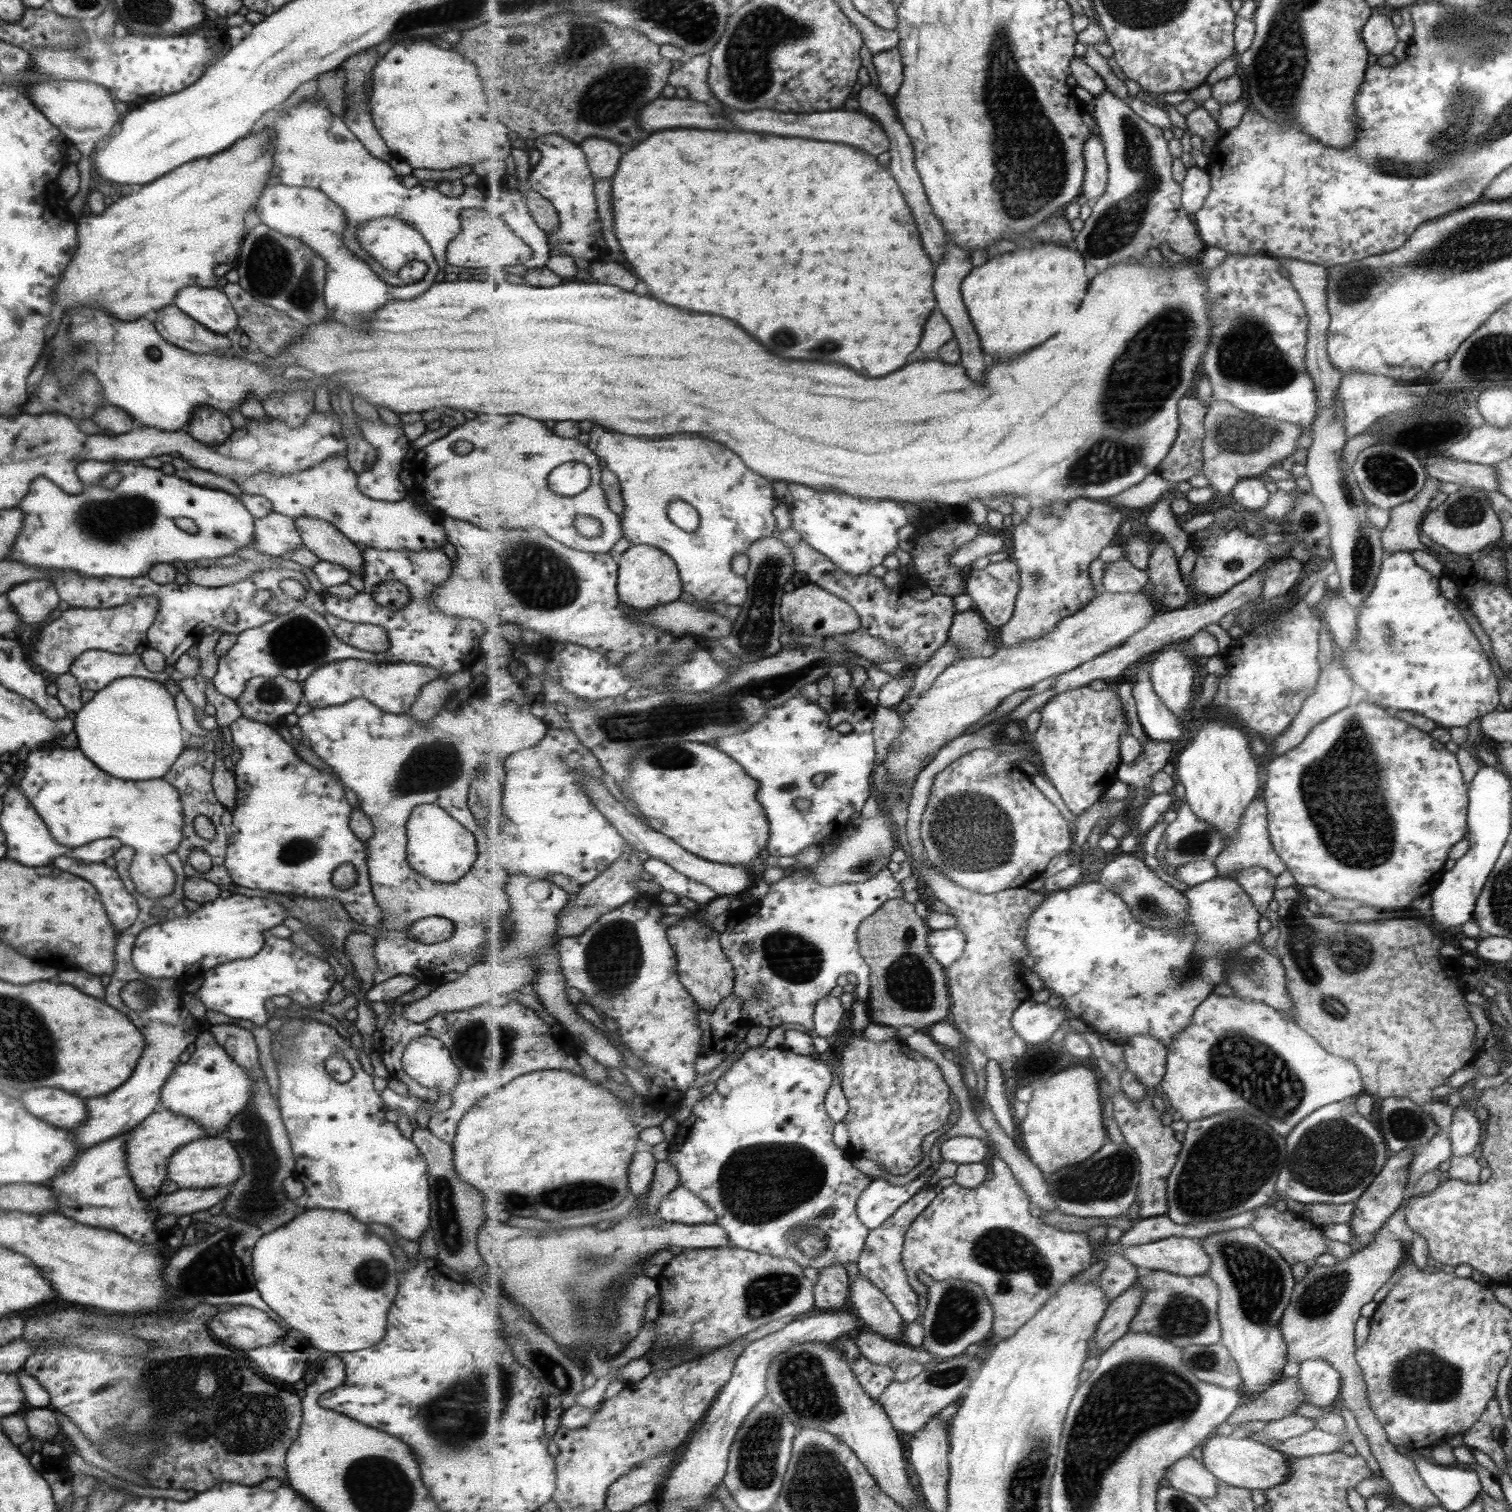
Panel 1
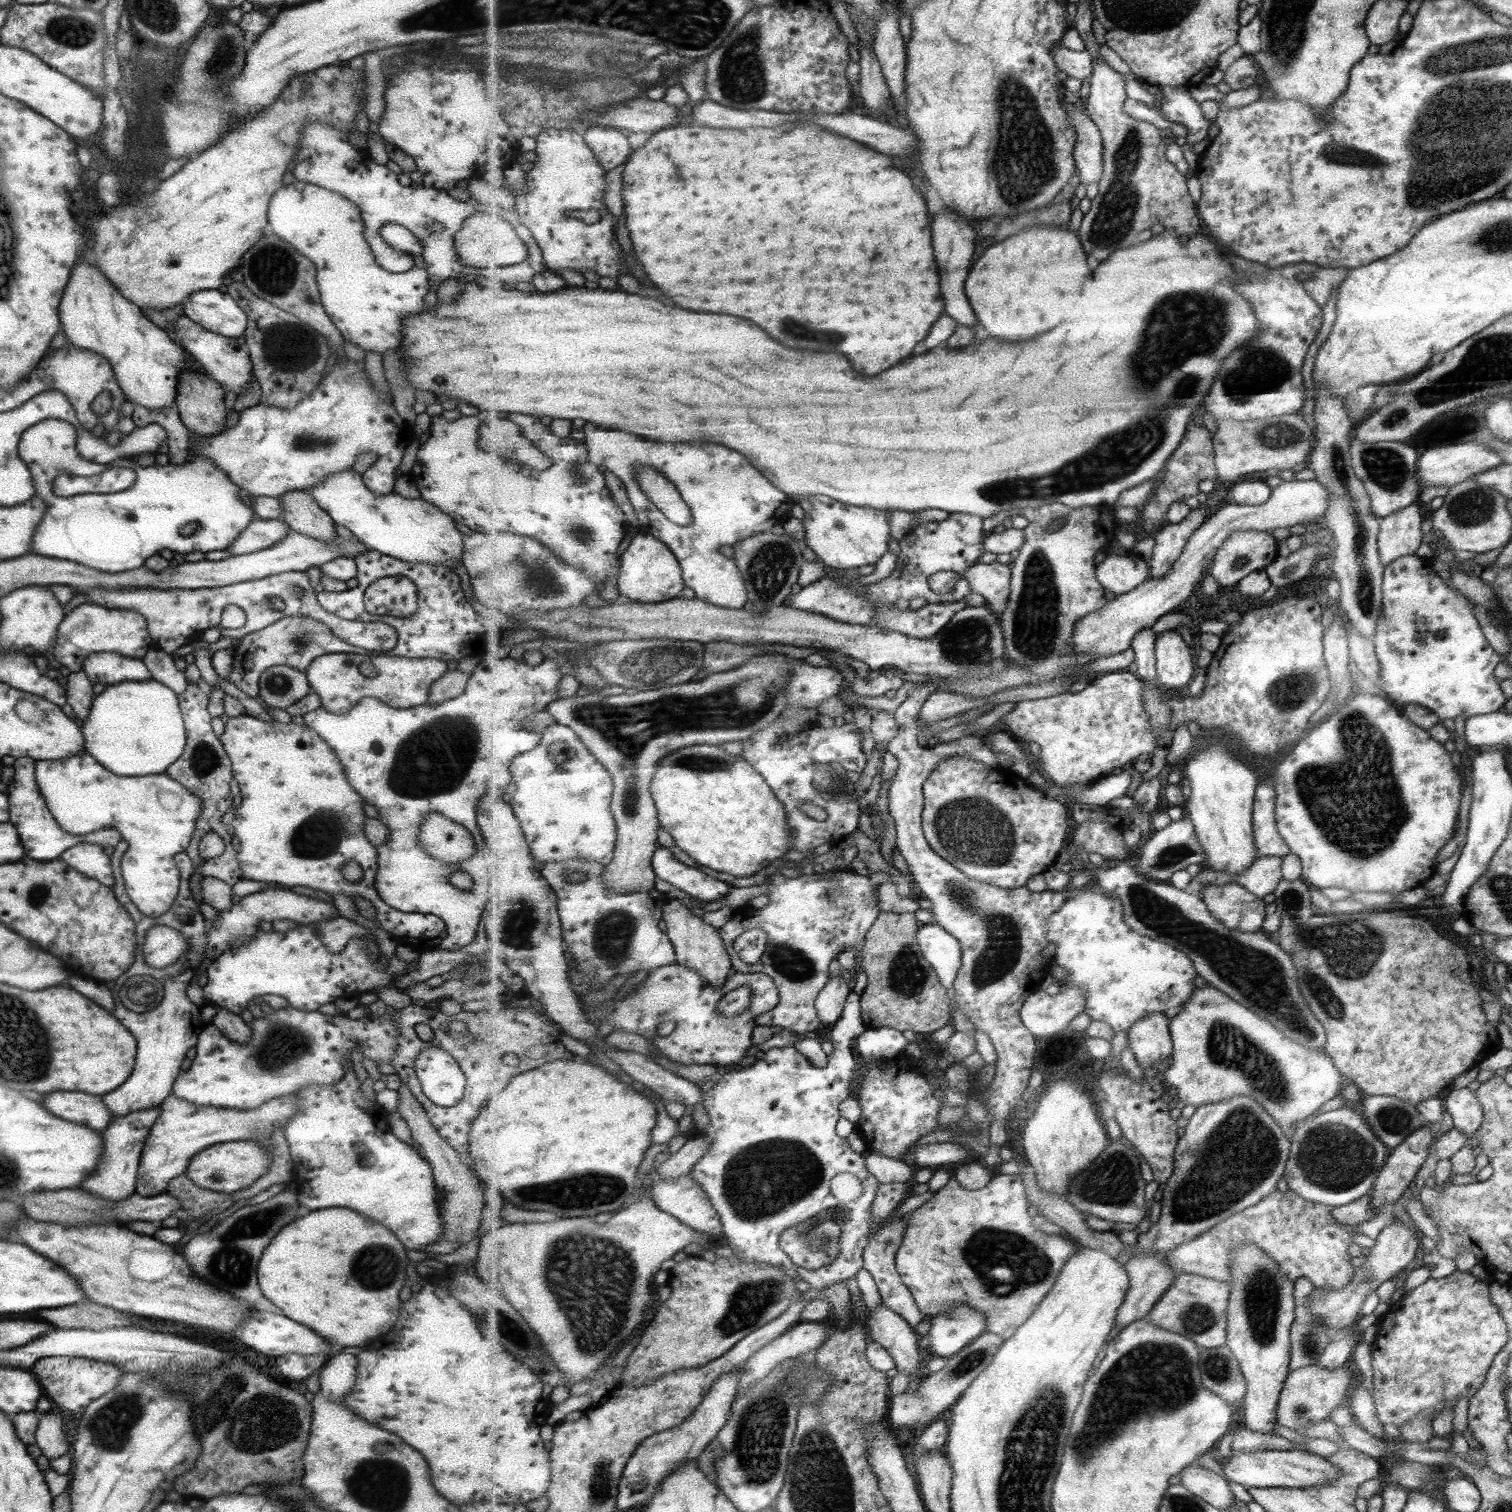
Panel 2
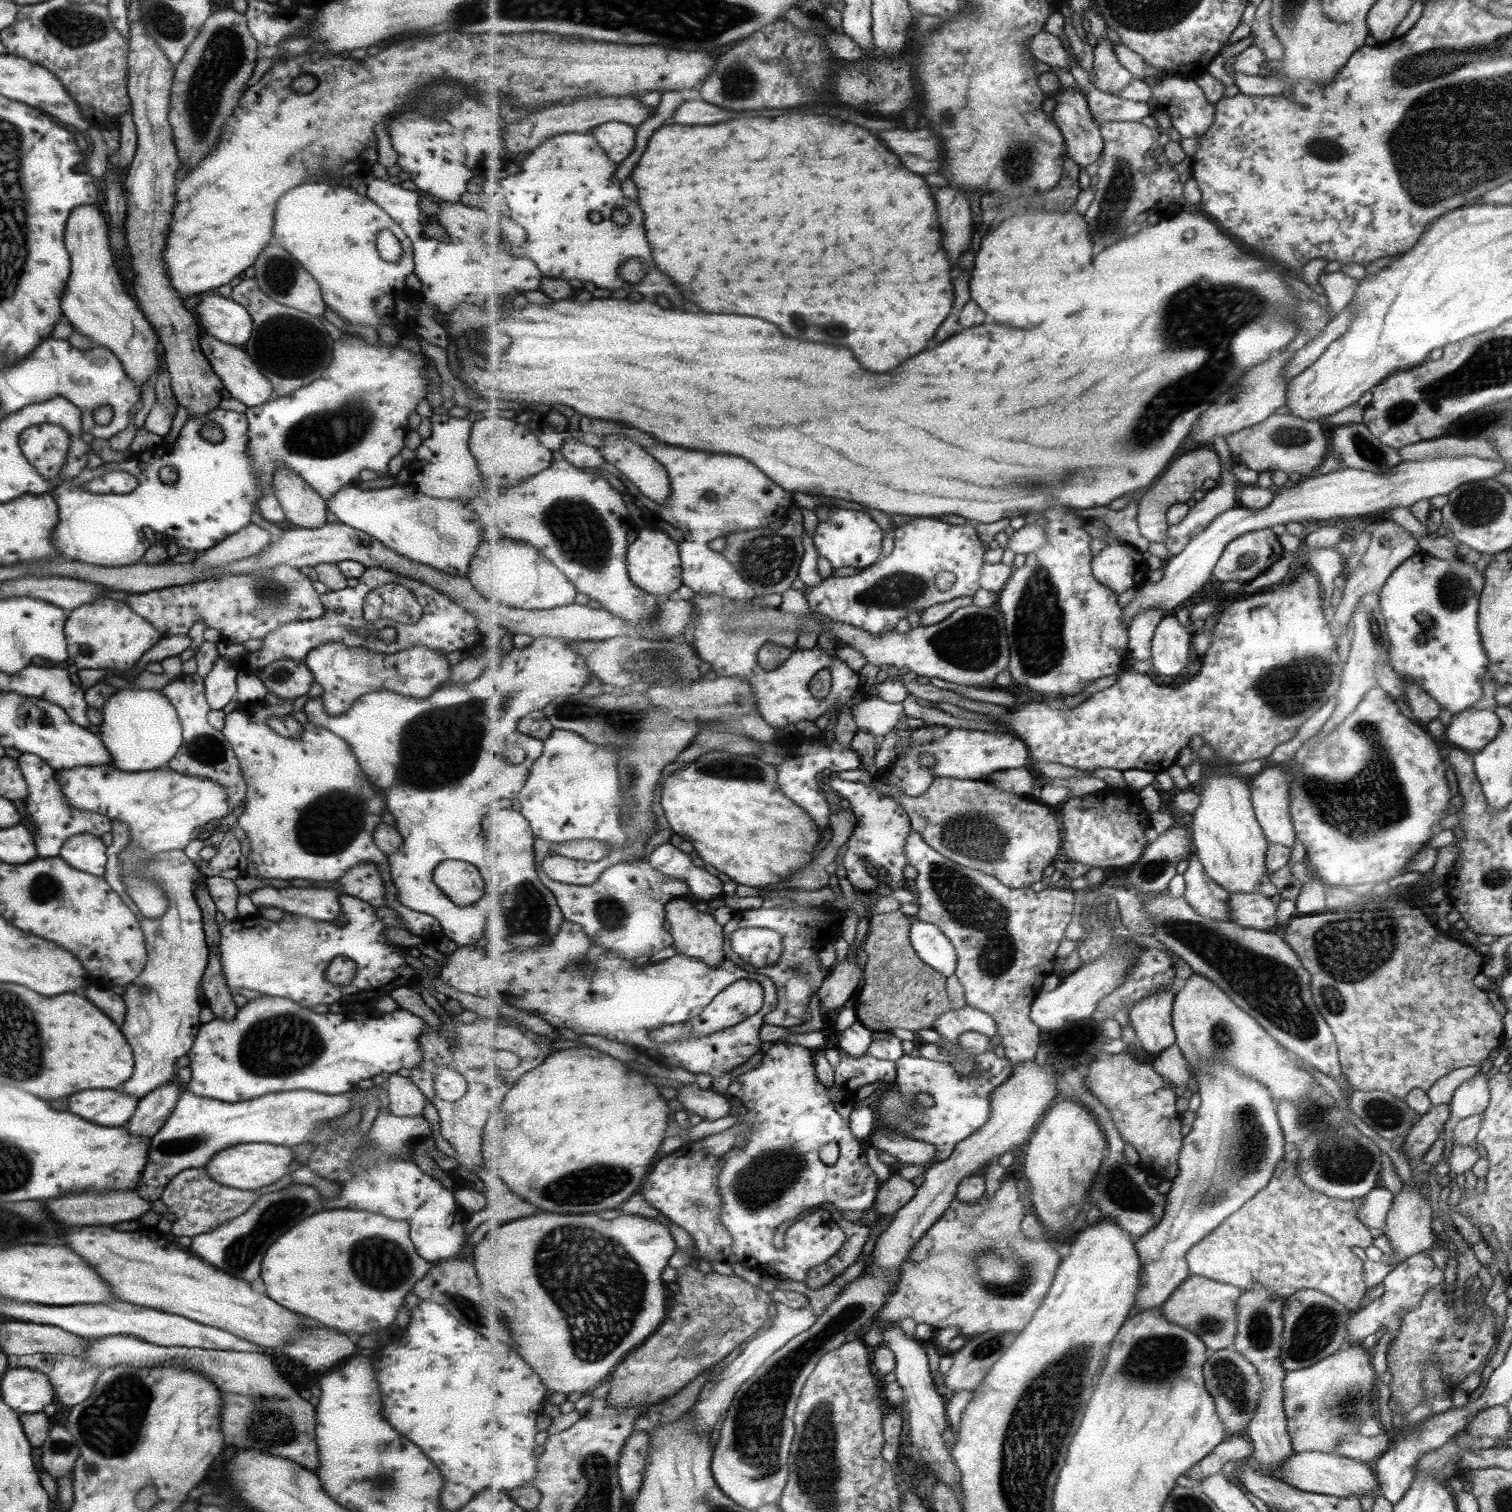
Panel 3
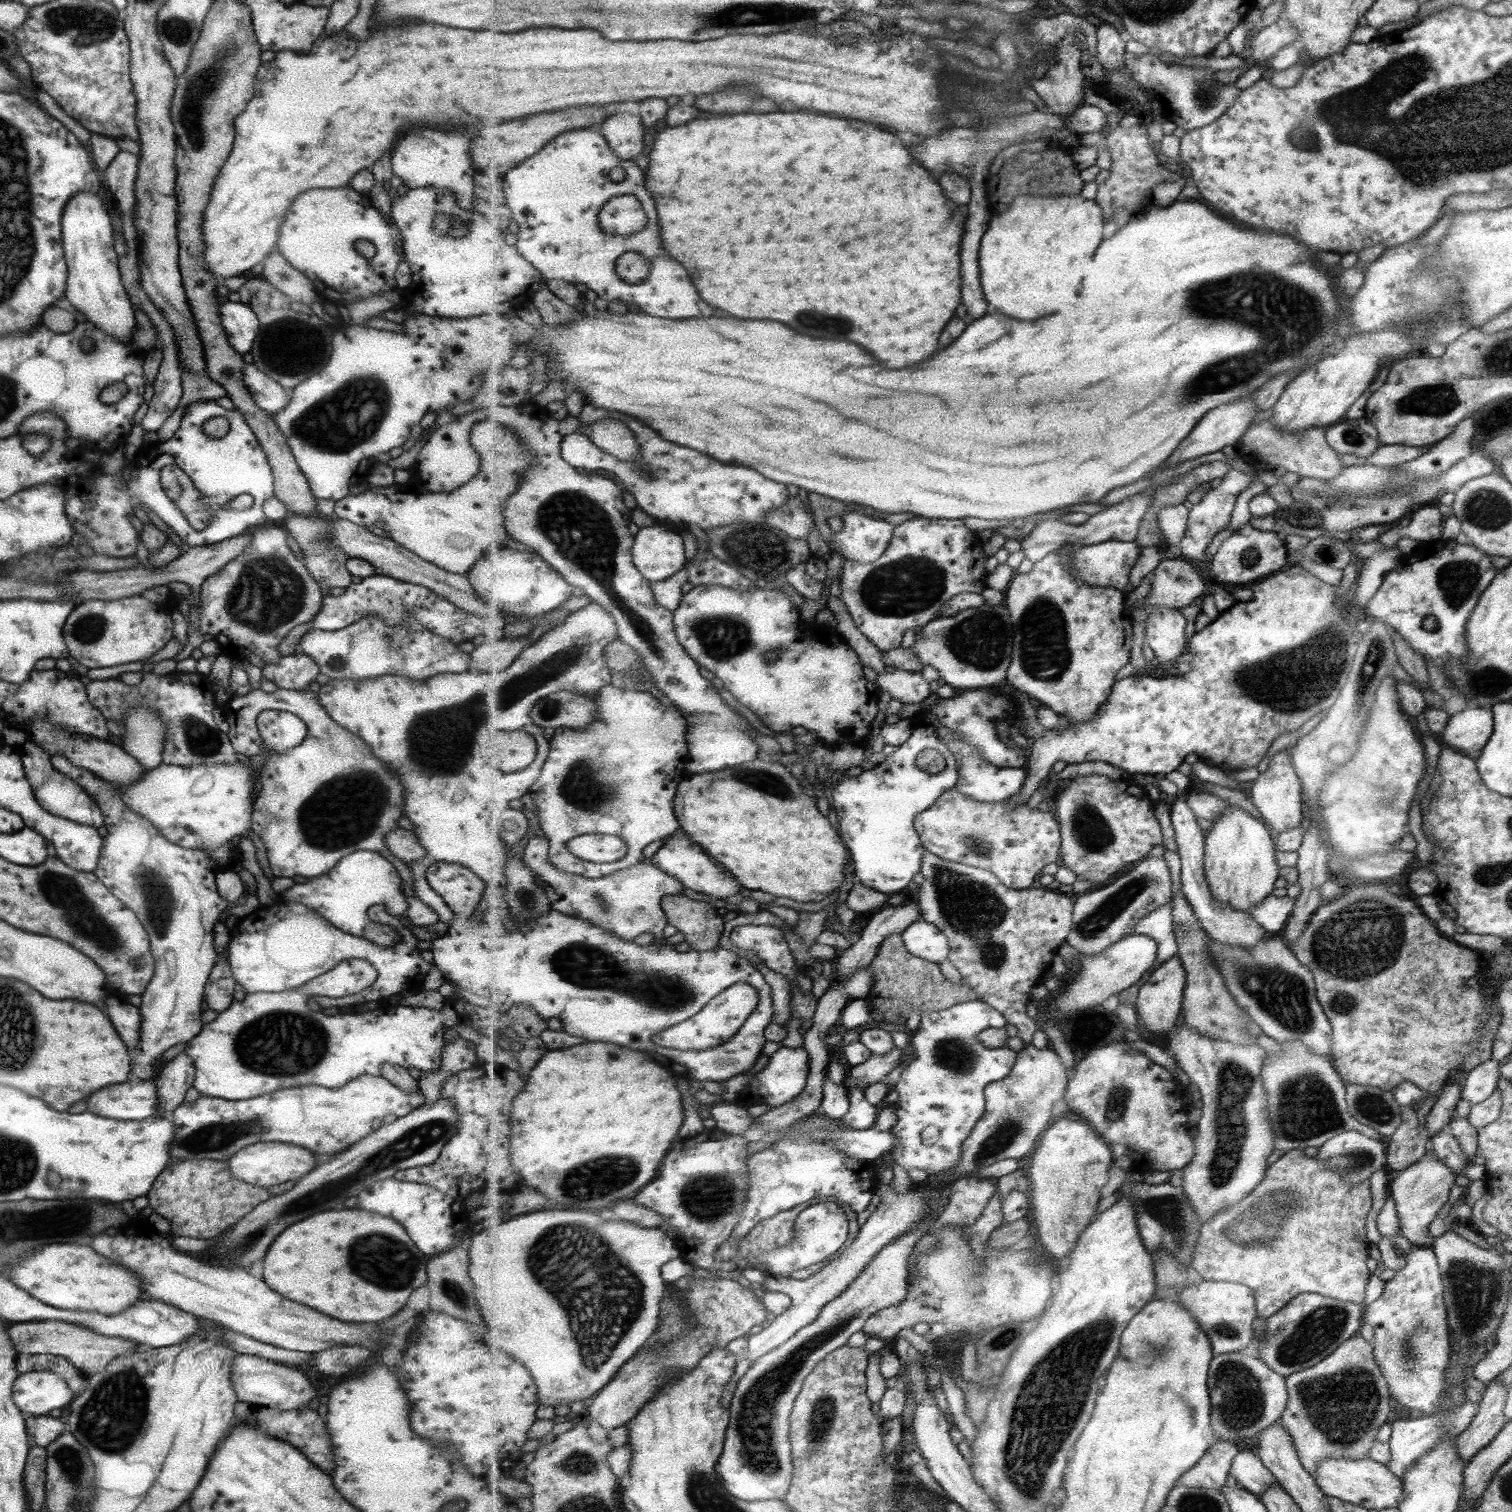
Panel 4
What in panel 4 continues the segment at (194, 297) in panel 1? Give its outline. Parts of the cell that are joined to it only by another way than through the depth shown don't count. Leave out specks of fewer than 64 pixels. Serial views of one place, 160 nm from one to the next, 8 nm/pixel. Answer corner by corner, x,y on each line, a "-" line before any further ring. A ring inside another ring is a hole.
225,299
220,303
218,311
231,348
240,355
249,352
258,333
259,323
255,313
244,304

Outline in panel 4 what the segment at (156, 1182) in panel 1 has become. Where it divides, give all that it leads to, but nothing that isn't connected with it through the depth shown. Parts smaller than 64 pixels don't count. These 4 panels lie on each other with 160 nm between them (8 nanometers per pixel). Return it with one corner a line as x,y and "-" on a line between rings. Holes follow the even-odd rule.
368,1074
359,1075
343,1086
335,1088
305,1085
299,1088
289,1088
289,1090
277,1090
273,1094
263,1094
247,1100
228,1101
200,1096
194,1103
177,1106
169,1115
173,1122
174,1138
169,1145
167,1166
175,1162
191,1160
191,1158
227,1162
237,1150
257,1142
284,1142
310,1150
321,1158
327,1158
379,1129
382,1124
381,1120
385,1116
393,1115
401,1118
420,1105
423,1105
423,1094
418,1084
414,1091
405,1094
405,1091
393,1086
381,1075
374,1077

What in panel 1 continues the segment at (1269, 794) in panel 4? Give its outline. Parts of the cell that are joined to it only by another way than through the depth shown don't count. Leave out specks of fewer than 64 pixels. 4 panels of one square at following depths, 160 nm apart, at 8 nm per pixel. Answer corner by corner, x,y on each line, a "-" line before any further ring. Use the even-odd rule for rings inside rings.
1262,796
1249,805
1242,818
1241,826
1238,828
1238,833
1232,838
1231,842
1227,843
1226,849
1214,859
1214,863
1218,868
1219,876
1229,876
1231,872
1237,873
1241,869
1256,866
1267,868
1276,877
1285,872
1286,865
1279,858
1279,854
1277,854
1271,842
1270,826
1268,825
1268,806
1267,801

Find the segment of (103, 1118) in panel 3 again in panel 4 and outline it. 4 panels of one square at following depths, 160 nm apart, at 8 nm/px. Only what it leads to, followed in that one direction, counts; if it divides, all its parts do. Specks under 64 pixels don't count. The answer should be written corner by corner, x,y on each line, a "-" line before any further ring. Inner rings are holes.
127,1080
119,1086
105,1086
87,1100
87,1112
103,1118
139,1121
157,1115
157,1094
154,1081

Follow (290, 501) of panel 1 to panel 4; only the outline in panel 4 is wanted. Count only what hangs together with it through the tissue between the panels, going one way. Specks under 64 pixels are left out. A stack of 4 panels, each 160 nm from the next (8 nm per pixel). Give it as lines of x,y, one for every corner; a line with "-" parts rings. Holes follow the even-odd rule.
491,422
475,424
471,428
469,442
473,444
473,450
481,456
481,468
467,484
459,486
457,490
445,492
445,494
431,494
423,489
409,490
407,482
393,483
386,487
372,487
357,495
347,495
345,498
336,500
333,518
343,519
371,530
377,526
384,530
383,533
389,539
416,554
425,562
453,574
465,575
481,554
505,548
509,534
507,534
505,518
503,518
503,502
515,492
517,482
531,468
531,464
536,463
533,462
534,454
526,447
526,442
519,438
517,430
510,427
503,428
499,422
497,424
491,424

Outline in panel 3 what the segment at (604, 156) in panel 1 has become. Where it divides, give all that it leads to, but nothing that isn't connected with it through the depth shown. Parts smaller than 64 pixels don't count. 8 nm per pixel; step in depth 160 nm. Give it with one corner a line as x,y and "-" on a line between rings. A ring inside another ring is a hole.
613,121
597,126
590,134
613,162
621,164
635,151
636,129
626,122

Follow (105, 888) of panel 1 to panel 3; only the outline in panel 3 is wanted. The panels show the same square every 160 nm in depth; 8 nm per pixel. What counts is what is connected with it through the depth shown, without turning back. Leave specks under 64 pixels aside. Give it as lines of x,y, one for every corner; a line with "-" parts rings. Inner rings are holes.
89,833
74,834
63,839
58,857
75,870
102,878
106,863
106,846
100,837

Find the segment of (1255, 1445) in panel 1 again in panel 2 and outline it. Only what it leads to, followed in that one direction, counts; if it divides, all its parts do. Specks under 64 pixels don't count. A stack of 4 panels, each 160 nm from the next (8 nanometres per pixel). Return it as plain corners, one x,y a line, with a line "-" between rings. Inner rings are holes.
1232,1450
1232,1455
1218,1458
1223,1472
1229,1480
1241,1484
1247,1490
1251,1487
1307,1488
1331,1482
1338,1476
1333,1463
1319,1455
1297,1450

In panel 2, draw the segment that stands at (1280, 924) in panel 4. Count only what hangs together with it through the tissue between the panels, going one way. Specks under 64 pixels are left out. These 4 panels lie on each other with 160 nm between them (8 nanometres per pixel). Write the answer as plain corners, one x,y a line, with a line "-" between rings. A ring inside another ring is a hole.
1209,884
1200,897
1225,926
1246,933
1263,930
1266,903
1241,884

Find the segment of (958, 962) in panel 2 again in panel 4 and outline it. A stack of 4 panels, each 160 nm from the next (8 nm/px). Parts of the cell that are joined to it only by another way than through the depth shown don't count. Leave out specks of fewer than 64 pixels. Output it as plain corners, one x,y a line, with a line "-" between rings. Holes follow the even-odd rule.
918,919
903,932
905,947
912,955
941,964
948,958
950,944
945,933
934,924

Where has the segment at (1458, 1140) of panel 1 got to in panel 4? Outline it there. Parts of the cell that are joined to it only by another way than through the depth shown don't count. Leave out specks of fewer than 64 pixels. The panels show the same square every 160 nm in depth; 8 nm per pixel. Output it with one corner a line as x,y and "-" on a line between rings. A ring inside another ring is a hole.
1489,1058
1466,1072
1459,1094
1462,1100
1467,1100
1469,1106
1483,1102
1495,1090
1500,1077
1497,1063
1498,1061

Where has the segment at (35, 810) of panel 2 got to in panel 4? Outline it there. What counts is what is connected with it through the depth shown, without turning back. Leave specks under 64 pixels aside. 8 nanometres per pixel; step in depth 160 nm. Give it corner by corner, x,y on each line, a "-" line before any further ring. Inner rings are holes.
27,739
15,750
21,761
25,778
30,784
35,800
43,810
56,817
61,817
80,825
92,826
96,829
103,824
103,815
94,803
94,800
68,776
57,772
50,763
49,754
43,752
43,748
36,745
35,741

